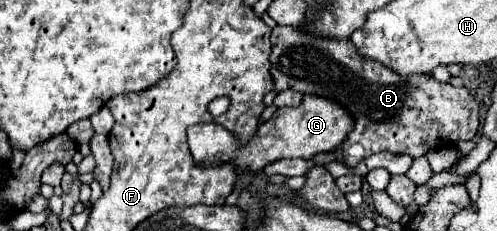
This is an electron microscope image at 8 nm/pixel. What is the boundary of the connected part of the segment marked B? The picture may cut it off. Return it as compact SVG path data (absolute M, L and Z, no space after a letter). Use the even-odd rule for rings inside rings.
M276 26L272 30L272 54L270 54L270 74L274 92L280 90L298 90L306 94L318 94L340 102L344 108L350 110L354 116L354 130L352 136L342 142L342 154L346 166L356 166L364 158L376 152L394 152L394 154L408 154L412 158L424 156L430 148L440 146L454 146L460 140L472 140L478 132L478 102L466 88L456 88L446 82L438 82L428 74L422 76L408 76L402 78L394 70L380 66L380 62L372 62L370 58L362 58L356 46L350 40L326 40L326 38L312 38L300 34L292 26Z

